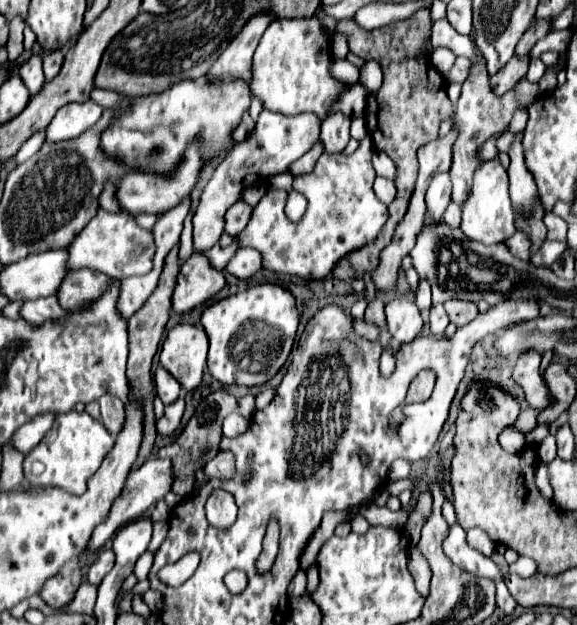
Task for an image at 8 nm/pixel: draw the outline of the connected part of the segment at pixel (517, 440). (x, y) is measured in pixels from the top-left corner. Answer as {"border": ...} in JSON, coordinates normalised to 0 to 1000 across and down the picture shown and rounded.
{"border":[[[875,688],[875,691],[868,691],[865,707],[868,707],[868,714],[872,714],[879,723],[893,726],[893,723],[906,720],[906,714],[910,714],[910,698],[906,698],[903,691],[893,691],[893,688]]]}

